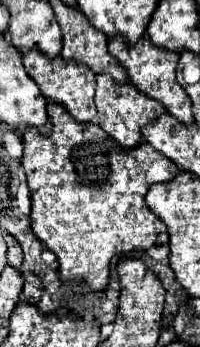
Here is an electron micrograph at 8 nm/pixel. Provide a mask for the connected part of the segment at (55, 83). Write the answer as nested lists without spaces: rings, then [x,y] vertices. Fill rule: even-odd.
[[[30,49],[28,53],[24,53],[24,67],[28,71],[28,75],[40,85],[42,95],[48,101],[56,101],[60,105],[64,105],[70,115],[82,123],[92,121],[96,117],[96,107],[94,107],[94,89],[96,89],[96,75],[92,73],[92,69],[84,63],[72,63],[72,61],[64,61],[62,57],[46,57],[42,51],[38,49]]]

